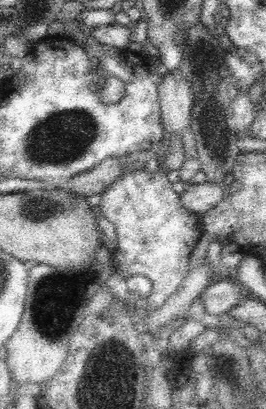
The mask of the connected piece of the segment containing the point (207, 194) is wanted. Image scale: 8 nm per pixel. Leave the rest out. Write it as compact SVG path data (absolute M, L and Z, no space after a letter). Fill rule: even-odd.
M227 182L187 184L180 195L182 206L192 214L203 216L214 208L225 195Z

